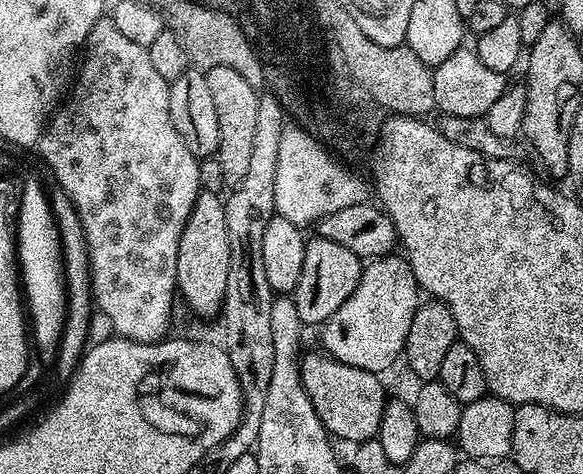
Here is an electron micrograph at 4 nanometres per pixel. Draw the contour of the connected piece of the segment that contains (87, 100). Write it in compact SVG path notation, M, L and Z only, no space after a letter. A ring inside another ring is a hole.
M102 19L94 23L90 35L82 46L82 60L78 65L78 72L74 77L74 84L67 94L66 100L53 112L49 122L44 127L38 142L40 157L52 168L56 176L55 184L72 200L76 208L78 219L84 228L86 243L88 244L88 262L92 265L92 300L95 308L106 315L112 324L115 336L125 337L138 343L155 345L157 341L165 340L169 336L168 328L172 325L172 308L178 305L178 290L176 288L176 272L178 271L178 239L182 239L182 231L186 227L186 219L194 211L194 203L201 193L200 161L182 143L182 135L174 128L174 119L170 119L170 91L169 82L158 75L154 62L150 60L147 48L126 39L122 31L111 19Z

